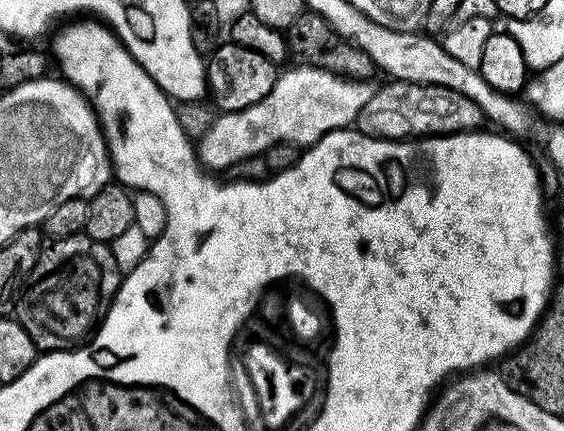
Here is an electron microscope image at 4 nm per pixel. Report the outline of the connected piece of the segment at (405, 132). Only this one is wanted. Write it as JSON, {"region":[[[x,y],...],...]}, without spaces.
{"region":[[[387,81],[383,88],[374,90],[365,101],[365,109],[357,113],[354,130],[362,135],[374,135],[377,139],[407,141],[412,137],[455,135],[458,131],[474,131],[482,128],[485,116],[469,97],[453,89],[436,84]]]}

